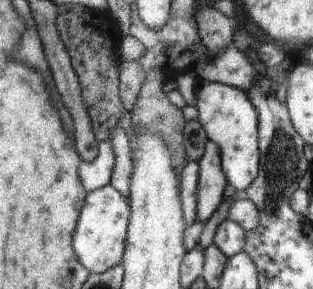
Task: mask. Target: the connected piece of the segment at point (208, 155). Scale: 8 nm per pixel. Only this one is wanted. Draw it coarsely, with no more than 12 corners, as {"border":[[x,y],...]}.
{"border":[[220,146],[198,163],[197,220],[206,223],[228,185]]}

